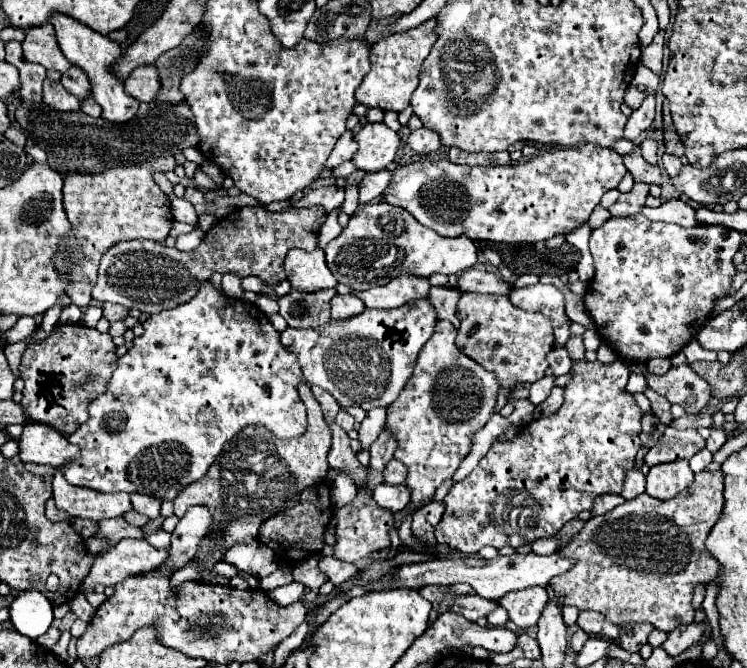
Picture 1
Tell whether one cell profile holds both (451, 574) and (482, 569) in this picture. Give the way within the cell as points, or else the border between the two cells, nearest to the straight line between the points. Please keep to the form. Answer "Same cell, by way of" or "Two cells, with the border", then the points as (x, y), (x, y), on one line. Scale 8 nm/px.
Same cell, by way of (466, 573)

